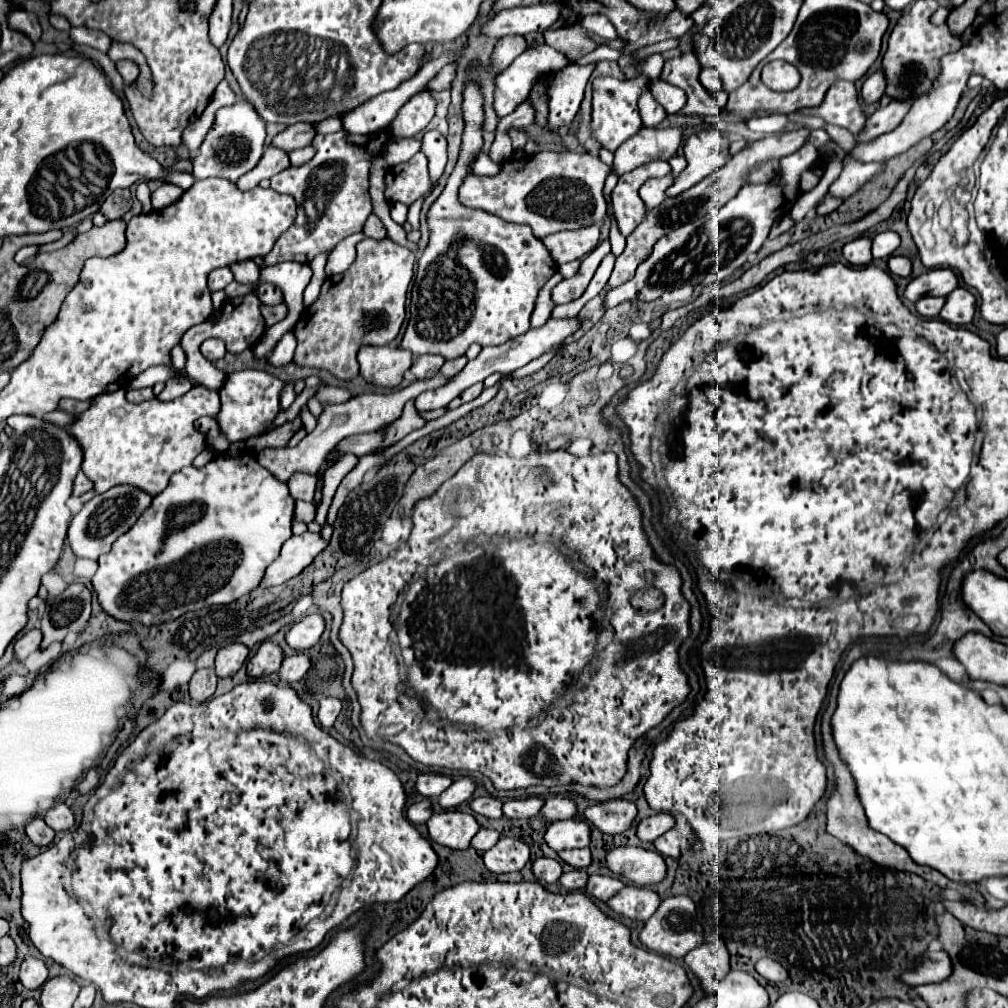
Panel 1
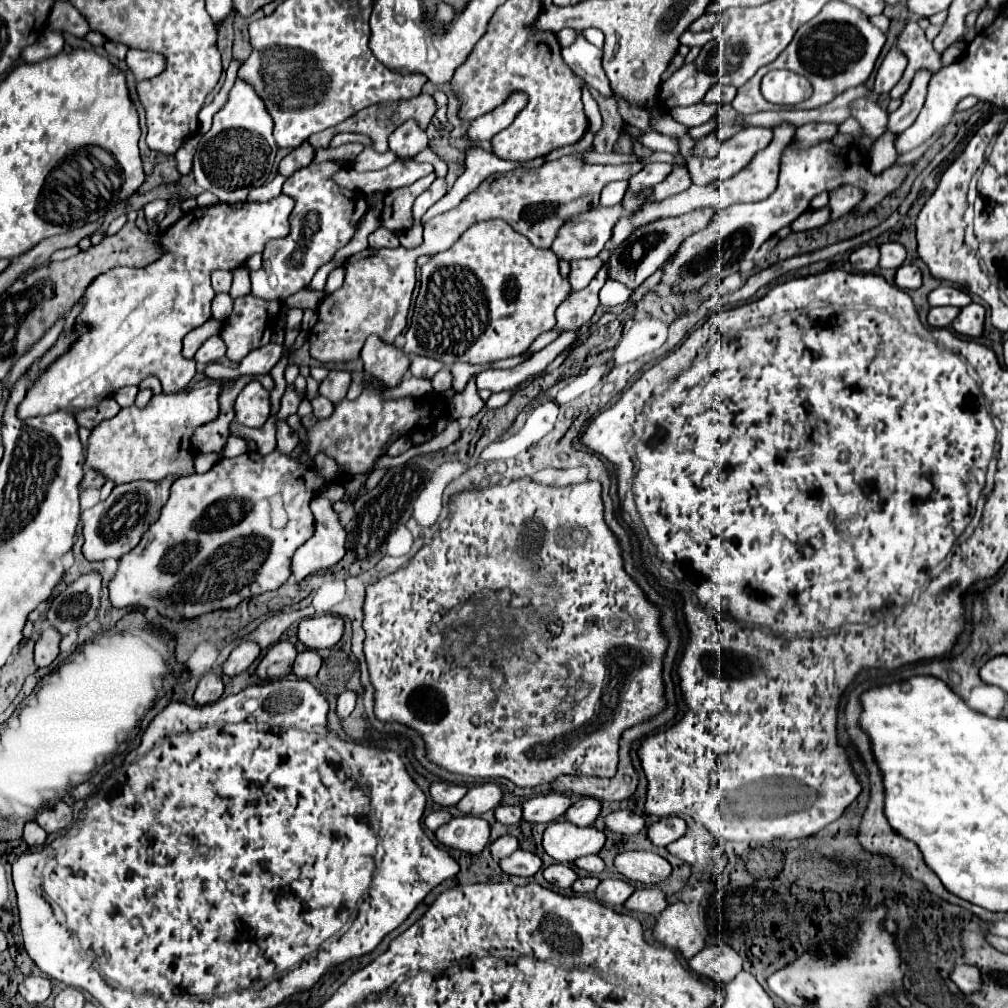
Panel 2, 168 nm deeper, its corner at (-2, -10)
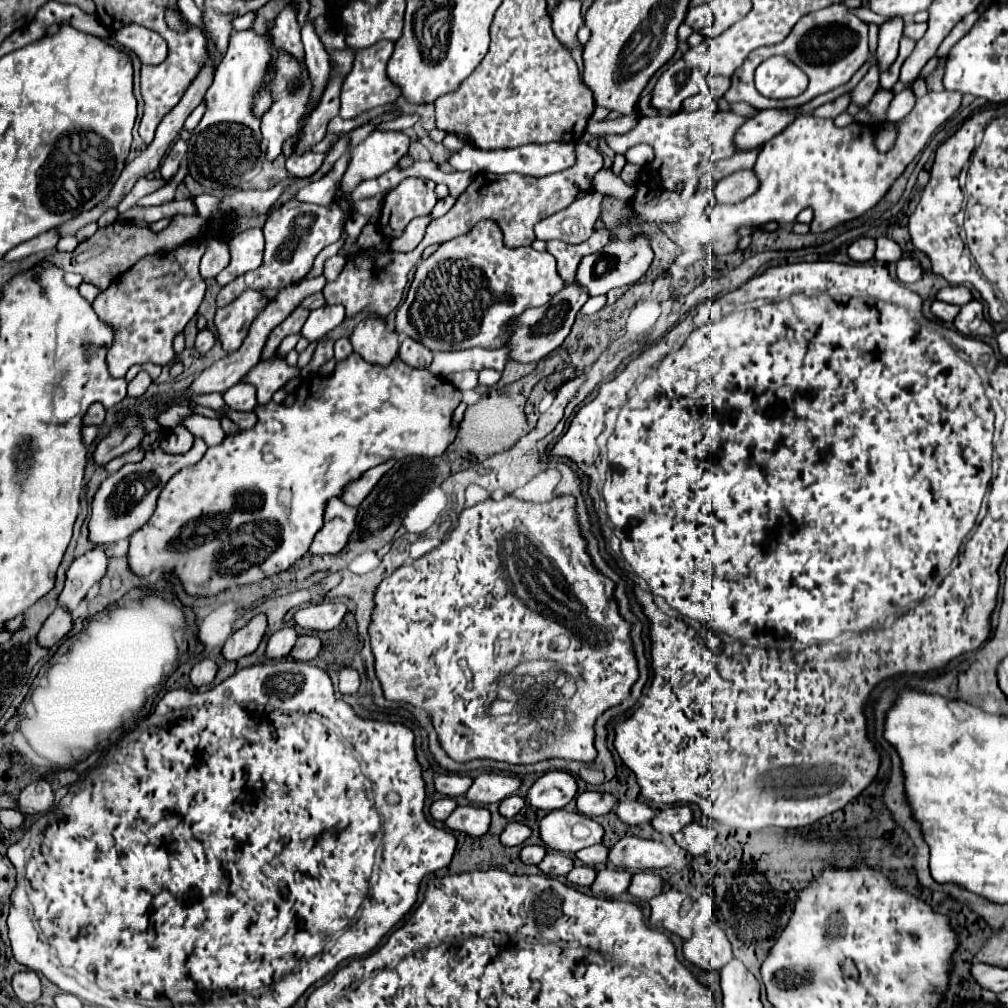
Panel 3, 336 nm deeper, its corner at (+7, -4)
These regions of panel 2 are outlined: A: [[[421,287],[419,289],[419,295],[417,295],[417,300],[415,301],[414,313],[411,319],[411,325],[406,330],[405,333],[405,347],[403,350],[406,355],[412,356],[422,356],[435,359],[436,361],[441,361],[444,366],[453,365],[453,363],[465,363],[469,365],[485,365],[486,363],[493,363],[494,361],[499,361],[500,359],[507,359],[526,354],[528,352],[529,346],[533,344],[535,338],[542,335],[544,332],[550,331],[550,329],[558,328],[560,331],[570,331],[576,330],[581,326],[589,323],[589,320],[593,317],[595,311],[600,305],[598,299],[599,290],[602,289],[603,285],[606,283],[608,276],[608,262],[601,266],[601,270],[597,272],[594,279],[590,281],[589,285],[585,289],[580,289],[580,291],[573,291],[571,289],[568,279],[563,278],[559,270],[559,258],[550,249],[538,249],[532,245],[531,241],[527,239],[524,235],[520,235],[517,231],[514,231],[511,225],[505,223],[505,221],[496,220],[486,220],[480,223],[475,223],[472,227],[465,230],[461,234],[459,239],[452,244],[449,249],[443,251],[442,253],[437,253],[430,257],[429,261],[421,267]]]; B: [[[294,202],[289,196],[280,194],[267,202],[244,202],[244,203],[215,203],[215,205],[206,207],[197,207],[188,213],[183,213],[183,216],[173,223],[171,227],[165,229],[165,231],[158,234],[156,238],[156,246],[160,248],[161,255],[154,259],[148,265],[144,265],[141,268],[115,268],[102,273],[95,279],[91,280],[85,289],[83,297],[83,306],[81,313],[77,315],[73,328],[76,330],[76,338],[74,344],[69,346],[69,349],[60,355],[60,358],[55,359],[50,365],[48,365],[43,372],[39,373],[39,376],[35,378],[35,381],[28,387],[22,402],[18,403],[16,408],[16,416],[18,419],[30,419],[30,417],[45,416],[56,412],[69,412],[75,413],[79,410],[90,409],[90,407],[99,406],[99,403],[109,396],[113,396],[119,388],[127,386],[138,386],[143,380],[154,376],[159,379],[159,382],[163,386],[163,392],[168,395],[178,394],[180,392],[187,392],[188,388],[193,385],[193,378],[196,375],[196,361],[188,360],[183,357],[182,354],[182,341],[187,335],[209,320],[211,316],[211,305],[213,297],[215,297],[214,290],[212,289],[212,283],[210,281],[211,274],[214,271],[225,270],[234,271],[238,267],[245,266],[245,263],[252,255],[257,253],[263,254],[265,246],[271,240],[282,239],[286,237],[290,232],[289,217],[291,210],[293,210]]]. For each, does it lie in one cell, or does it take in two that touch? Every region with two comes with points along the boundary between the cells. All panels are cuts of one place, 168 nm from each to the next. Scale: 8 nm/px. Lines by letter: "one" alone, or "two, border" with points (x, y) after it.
A: two, border (571, 289), (570, 293), (555, 310), (555, 327)
B: one

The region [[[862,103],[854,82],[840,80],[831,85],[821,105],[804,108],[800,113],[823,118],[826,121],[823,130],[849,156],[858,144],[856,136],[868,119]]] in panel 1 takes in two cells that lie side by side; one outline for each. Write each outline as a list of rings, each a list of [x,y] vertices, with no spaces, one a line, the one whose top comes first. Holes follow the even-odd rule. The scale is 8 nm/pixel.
[[[840,80],[831,85],[821,105],[804,108],[800,113],[823,118],[826,123],[839,125],[855,136],[864,129],[867,115],[863,111],[861,96],[854,82]]]
[[[826,123],[823,127],[823,130],[827,132],[830,136],[831,141],[838,145],[847,156],[852,152],[852,150],[858,144],[856,140],[856,136],[851,133],[851,131],[847,131],[844,127],[839,127],[839,125],[831,125],[831,123]]]

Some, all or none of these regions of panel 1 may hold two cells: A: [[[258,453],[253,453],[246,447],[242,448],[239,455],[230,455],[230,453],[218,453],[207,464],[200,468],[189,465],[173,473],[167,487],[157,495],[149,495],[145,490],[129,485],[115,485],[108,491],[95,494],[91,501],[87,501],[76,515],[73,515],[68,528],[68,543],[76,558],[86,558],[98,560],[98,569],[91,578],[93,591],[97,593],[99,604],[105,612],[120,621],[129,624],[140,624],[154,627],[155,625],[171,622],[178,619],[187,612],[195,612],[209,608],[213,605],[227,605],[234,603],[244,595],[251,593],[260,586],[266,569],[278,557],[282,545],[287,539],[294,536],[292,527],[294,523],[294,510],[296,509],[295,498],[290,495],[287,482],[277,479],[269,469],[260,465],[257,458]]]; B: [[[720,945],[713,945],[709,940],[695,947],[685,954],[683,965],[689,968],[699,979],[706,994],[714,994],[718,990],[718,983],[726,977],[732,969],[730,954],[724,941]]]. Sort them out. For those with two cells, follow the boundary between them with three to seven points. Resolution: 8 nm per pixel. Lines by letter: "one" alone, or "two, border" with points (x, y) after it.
A: two, border (153, 496), (149, 506), (98, 560)
B: one

